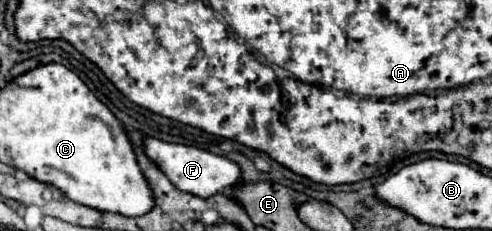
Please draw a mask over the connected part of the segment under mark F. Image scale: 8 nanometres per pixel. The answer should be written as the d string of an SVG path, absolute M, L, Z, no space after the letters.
M145 137L145 151L147 151L149 159L153 159L161 167L161 171L171 179L171 183L177 189L199 195L199 197L217 195L223 189L237 185L237 181L241 179L241 167L235 161L209 153L205 149L179 145L179 143L165 143L165 141L159 141L153 137Z

